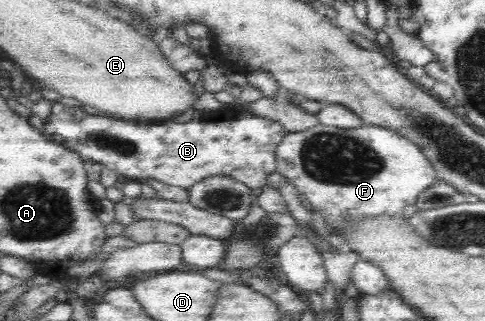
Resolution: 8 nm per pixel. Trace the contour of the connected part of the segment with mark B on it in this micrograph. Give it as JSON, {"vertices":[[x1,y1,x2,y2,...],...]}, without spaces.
{"vertices":[[53,103,50,118,43,132,51,141,64,145,68,150,80,155,80,158,87,163,98,162,120,176,130,178,131,181,146,182,152,179,184,190,189,190,198,182,213,176,226,176,251,189,262,188,266,184,266,178,277,169,276,149,288,133,290,132,279,122,258,116,248,110,243,110,241,114,230,120,195,121,186,114,166,124,146,124,146,122,102,117,94,112,88,114,78,107,68,107,61,103]]}

